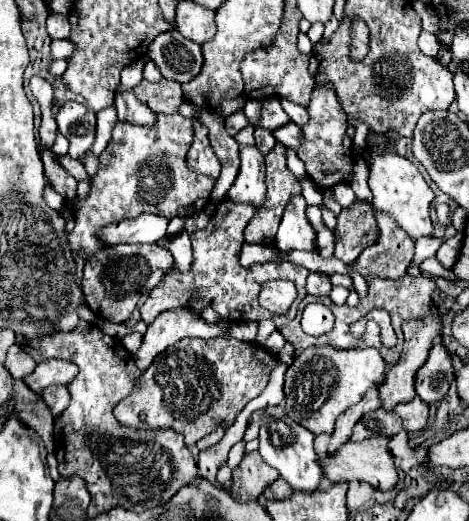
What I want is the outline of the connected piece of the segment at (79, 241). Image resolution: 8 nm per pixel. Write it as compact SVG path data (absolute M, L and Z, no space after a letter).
M156 113L156 123L152 127L140 127L140 125L126 123L126 121L118 121L112 129L112 139L110 139L108 147L100 155L100 163L102 163L100 171L96 175L92 175L90 195L86 199L82 199L80 209L76 211L76 227L68 235L70 247L74 251L84 249L86 257L90 257L92 251L102 247L100 241L96 241L94 233L96 233L96 229L100 229L100 225L106 225L108 221L134 219L140 213L154 213L154 215L164 216L171 220L176 216L191 215L192 211L202 211L210 199L216 179L196 175L186 167L186 153L188 153L190 145L192 145L192 121L178 113L172 113L172 115Z

